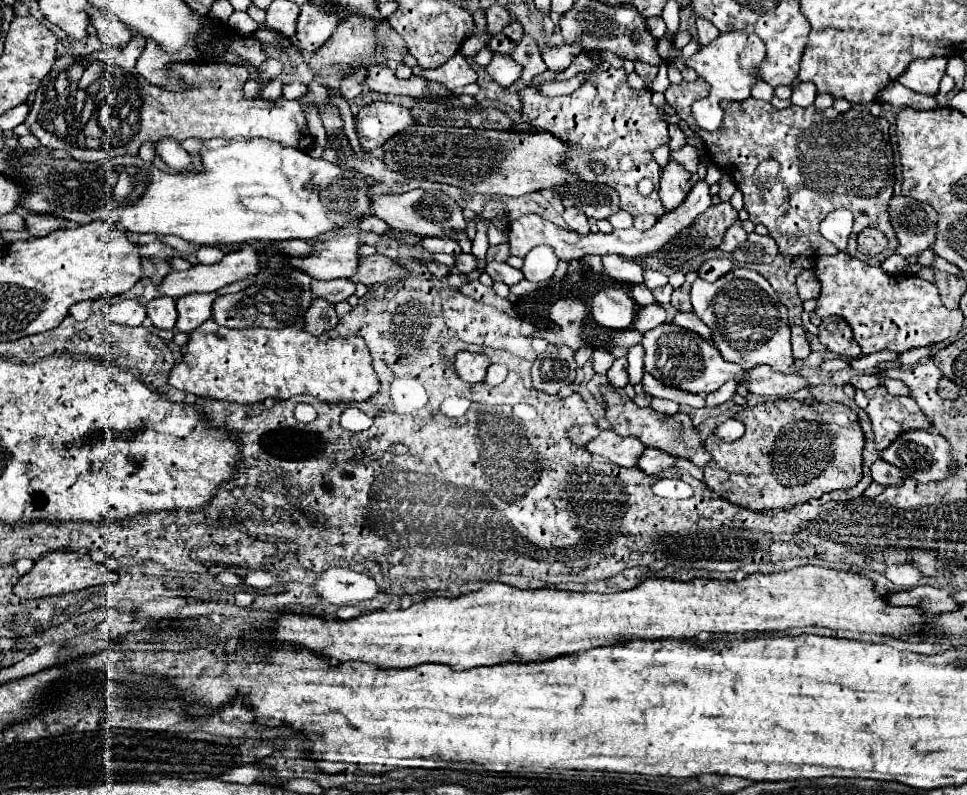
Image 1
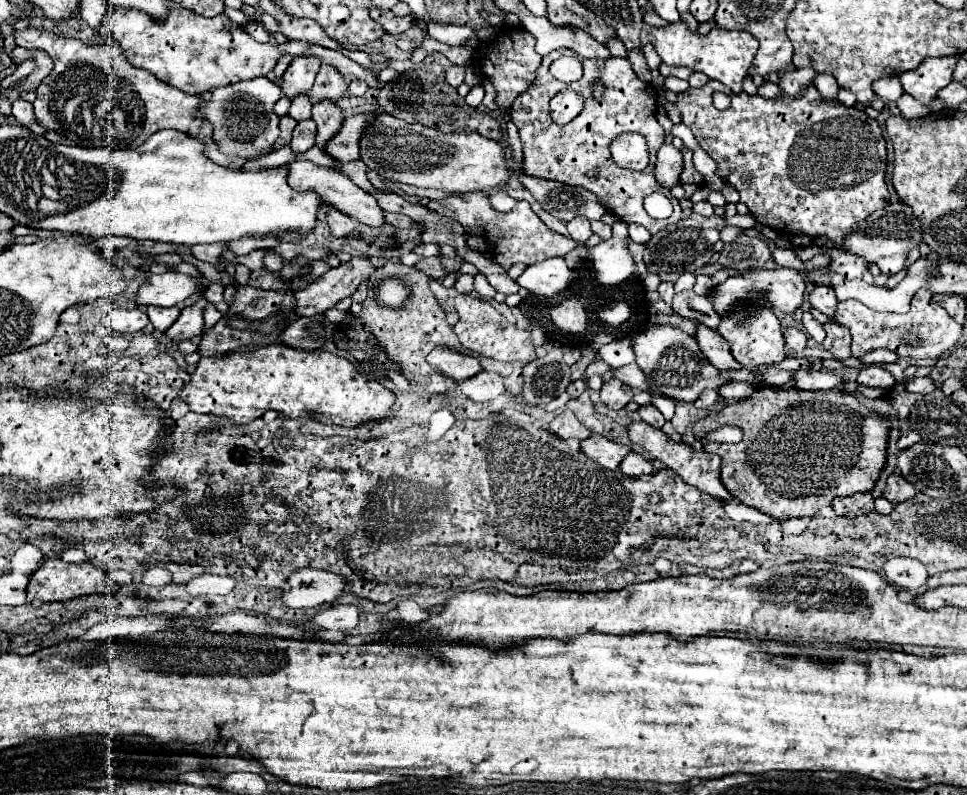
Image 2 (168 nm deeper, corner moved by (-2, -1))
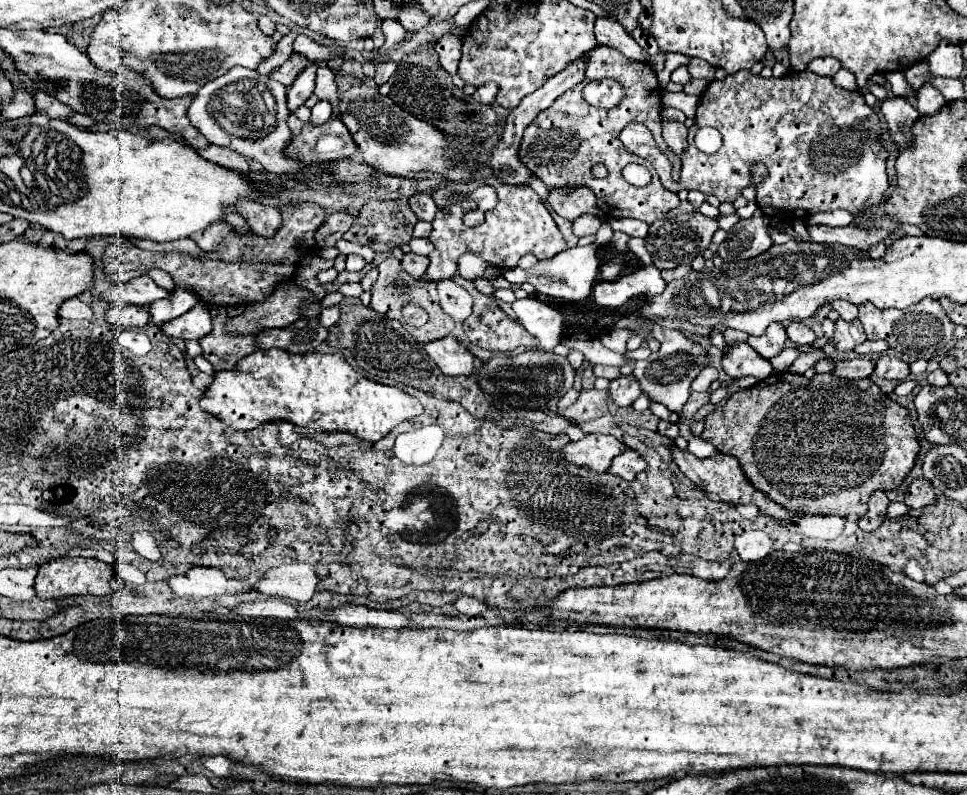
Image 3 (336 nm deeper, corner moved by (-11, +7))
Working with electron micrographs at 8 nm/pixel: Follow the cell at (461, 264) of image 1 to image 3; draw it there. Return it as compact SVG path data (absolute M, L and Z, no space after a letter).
M408 252L404 254L402 258L402 266L408 274L412 274L414 278L424 278L424 272L428 268L428 256L420 256L420 254L414 254L414 252Z

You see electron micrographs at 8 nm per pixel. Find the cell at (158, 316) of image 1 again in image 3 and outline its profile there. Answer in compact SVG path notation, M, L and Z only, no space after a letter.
M174 288L166 298L156 300L154 304L150 304L150 314L152 314L152 322L156 326L162 326L168 320L174 320L182 314L186 314L190 308L194 308L200 302L200 298L196 296L196 292L188 290L188 288Z

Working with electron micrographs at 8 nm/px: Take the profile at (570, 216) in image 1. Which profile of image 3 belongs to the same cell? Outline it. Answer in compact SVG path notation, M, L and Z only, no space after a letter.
M584 214L578 220L574 220L574 234L576 236L590 236L590 234L596 234L600 226L602 226L602 222L598 216Z

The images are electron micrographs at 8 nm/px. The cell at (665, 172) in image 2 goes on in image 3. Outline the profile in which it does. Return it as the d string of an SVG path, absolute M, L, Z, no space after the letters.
M664 120L662 138L664 138L664 142L668 144L668 148L670 148L674 154L678 154L678 156L682 156L682 154L684 154L684 148L688 148L686 134L688 134L688 128L686 128L684 124Z

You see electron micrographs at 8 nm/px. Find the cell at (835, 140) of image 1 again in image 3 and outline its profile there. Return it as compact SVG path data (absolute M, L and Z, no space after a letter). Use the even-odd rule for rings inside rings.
M742 70L742 72L736 72L736 74L730 74L726 80L714 80L708 84L708 88L704 90L704 94L700 96L700 104L698 104L698 112L696 112L696 120L694 120L694 126L688 130L688 148L682 156L682 172L680 172L680 180L674 184L664 184L664 187L671 192L679 193L683 189L687 190L700 190L704 194L714 194L720 202L734 202L742 190L746 186L752 184L750 180L750 166L756 164L756 162L762 162L766 164L768 168L768 176L764 182L756 184L756 202L760 206L760 210L772 218L772 220L778 220L778 222L794 222L794 220L802 220L806 216L812 216L812 214L820 214L820 212L832 212L832 210L848 210L852 214L858 214L862 210L868 210L872 206L880 206L884 200L886 200L886 190L888 190L888 176L886 176L886 158L888 158L888 152L884 148L884 144L880 142L880 136L882 136L882 126L880 126L880 118L878 114L864 102L864 96L860 92L850 92L850 90L844 90L840 86L836 86L832 82L830 76L818 76L810 70L804 70L804 72L788 72L780 78L762 78L762 76L754 76L750 70ZM702 126L712 126L716 128L720 134L722 134L722 148L716 152L716 154L704 154L700 152L696 146L694 146L694 134L698 128Z

